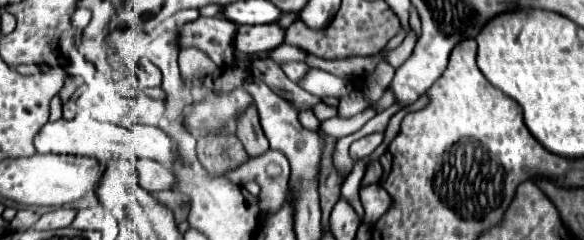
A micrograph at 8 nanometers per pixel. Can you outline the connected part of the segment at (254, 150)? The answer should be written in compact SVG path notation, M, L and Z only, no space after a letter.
M255 105L247 107L241 115L237 115L237 137L241 139L249 155L261 155L269 149L267 137L263 135L263 129L259 125L259 113Z

